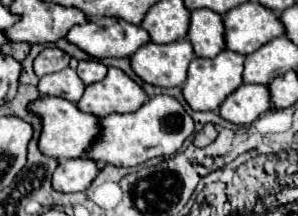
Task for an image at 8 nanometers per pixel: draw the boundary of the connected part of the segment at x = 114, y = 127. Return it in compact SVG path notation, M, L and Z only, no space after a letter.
M157 95L143 103L133 113L113 113L101 119L101 137L87 151L87 157L93 161L105 161L111 165L127 167L139 165L153 157L175 155L183 141L193 133L193 119L183 109L183 105L171 95Z

